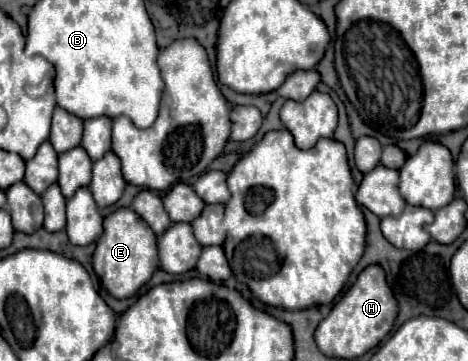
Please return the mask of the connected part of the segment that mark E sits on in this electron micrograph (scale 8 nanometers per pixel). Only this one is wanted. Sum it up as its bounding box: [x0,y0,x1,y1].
[92,209,158,299]

